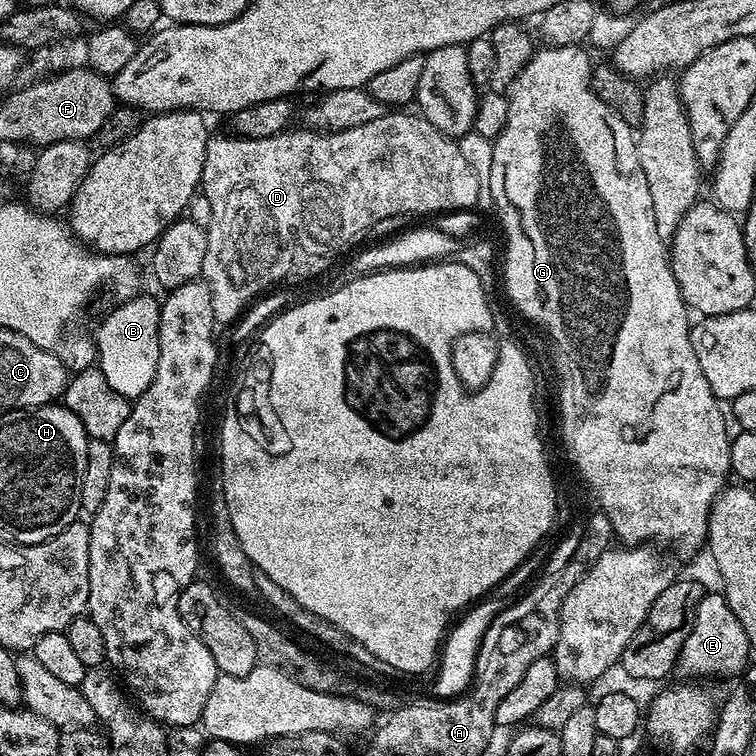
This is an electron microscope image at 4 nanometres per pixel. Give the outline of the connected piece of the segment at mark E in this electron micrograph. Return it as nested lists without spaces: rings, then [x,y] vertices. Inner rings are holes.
[[[708,590],[698,602],[696,614],[692,617],[692,629],[682,646],[679,658],[676,659],[674,672],[684,682],[696,682],[704,678],[700,676],[736,678],[748,667],[750,663],[748,655],[751,652],[754,652],[754,646],[746,638],[746,630],[742,630],[742,622],[738,622],[738,614],[730,610],[723,591]]]

